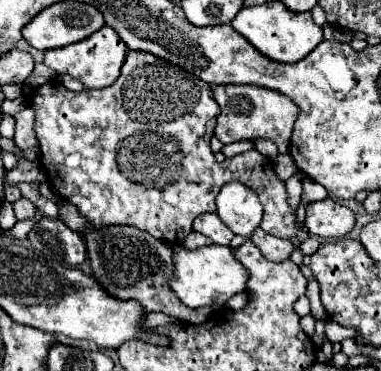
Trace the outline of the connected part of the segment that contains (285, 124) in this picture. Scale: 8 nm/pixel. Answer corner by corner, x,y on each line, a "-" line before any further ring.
215,85
213,95
215,101
221,105
221,113
217,117
215,127
215,135
221,143
233,143
243,139
253,141
257,137
265,137
279,147
279,153
289,151
293,121
299,109
283,93
259,85

